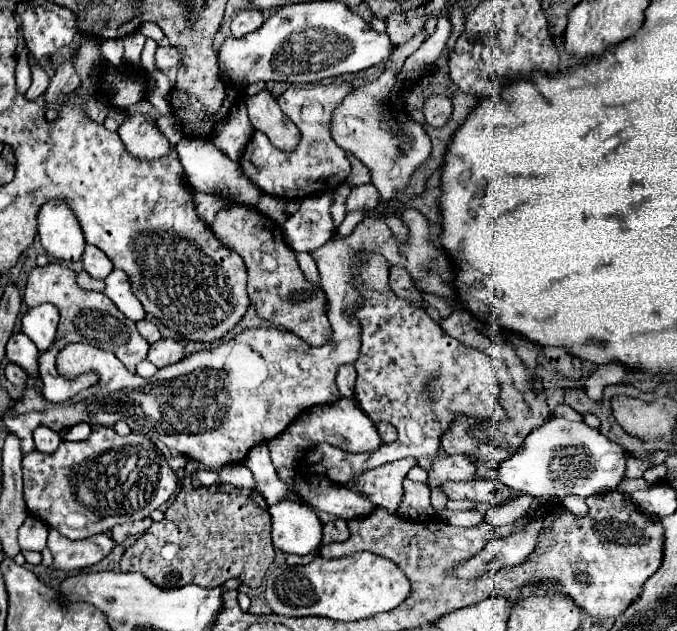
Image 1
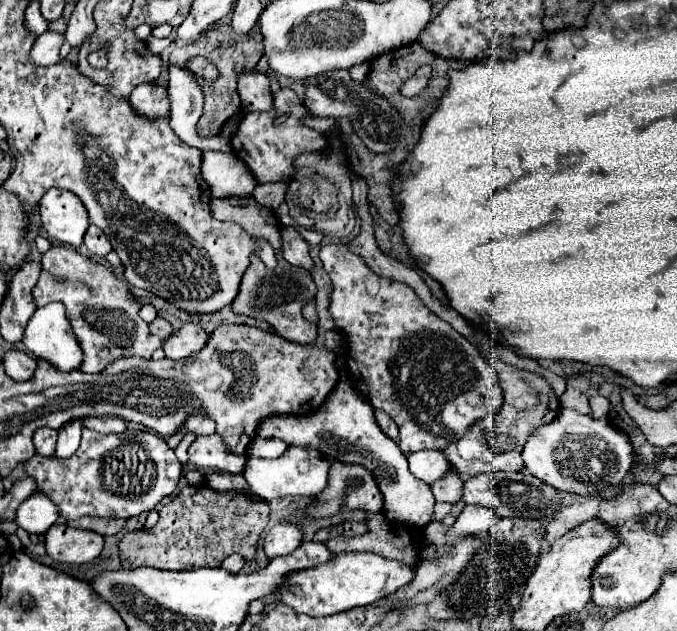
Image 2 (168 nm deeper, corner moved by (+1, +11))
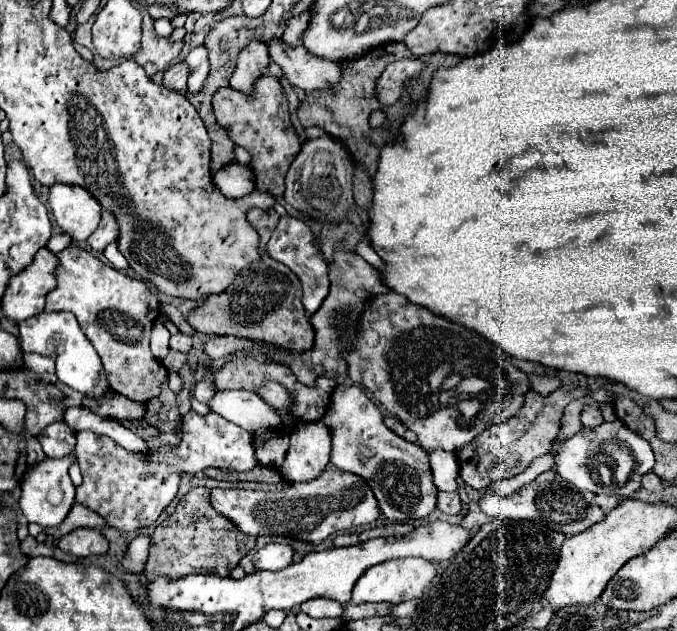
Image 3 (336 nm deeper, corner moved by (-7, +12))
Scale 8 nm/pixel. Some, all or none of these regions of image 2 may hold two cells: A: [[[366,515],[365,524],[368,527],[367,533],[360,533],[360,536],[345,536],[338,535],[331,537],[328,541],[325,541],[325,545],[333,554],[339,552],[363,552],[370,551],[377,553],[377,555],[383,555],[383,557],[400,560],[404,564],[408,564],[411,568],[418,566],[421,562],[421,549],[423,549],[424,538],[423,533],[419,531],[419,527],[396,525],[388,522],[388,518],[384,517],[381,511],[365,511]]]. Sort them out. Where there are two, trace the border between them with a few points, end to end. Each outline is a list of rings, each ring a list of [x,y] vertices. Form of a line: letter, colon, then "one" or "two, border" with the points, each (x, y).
A: one

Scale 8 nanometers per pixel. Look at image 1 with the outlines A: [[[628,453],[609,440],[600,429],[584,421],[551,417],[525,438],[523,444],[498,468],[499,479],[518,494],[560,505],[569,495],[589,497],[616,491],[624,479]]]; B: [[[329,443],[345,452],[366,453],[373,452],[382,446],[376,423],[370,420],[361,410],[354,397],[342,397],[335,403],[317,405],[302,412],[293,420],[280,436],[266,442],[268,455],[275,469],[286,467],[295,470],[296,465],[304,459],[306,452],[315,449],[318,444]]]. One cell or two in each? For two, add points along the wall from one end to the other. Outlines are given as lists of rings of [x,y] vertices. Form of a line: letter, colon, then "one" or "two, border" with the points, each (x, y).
A: one
B: one

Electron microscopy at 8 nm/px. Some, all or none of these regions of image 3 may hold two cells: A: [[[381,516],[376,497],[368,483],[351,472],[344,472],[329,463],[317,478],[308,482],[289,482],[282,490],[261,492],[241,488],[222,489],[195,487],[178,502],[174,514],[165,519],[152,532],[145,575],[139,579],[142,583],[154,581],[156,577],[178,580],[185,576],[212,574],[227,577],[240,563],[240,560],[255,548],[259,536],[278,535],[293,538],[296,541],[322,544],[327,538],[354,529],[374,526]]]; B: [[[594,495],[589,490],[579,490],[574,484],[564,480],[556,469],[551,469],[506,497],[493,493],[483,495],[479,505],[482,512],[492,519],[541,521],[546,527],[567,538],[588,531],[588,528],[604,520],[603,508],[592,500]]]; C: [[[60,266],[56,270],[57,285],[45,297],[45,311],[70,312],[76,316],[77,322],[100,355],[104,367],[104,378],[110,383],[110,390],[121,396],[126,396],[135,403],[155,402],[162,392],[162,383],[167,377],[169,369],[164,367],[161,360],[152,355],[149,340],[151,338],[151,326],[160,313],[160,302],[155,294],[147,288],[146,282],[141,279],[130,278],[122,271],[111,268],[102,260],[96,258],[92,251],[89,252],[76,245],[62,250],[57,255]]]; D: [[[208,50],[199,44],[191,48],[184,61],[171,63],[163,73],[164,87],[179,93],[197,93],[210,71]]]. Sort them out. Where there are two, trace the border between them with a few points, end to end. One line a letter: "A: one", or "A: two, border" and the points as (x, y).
A: two, border (211, 490), (208, 501), (211, 506), (238, 530), (256, 537)
B: one
C: one
D: two, border (185, 60), (189, 70), (186, 80), (187, 92)

